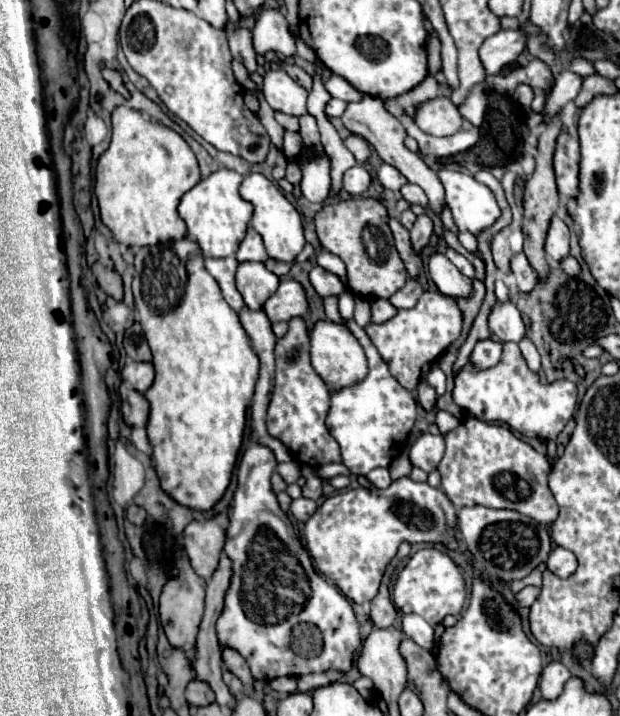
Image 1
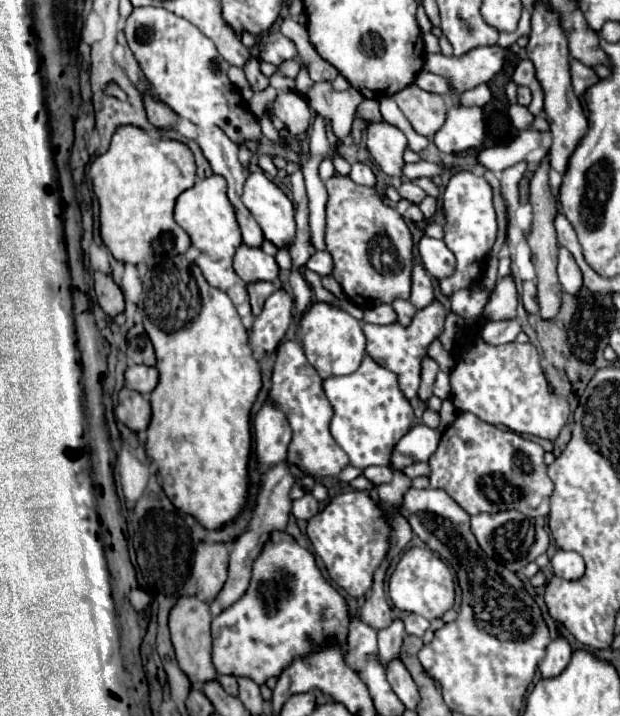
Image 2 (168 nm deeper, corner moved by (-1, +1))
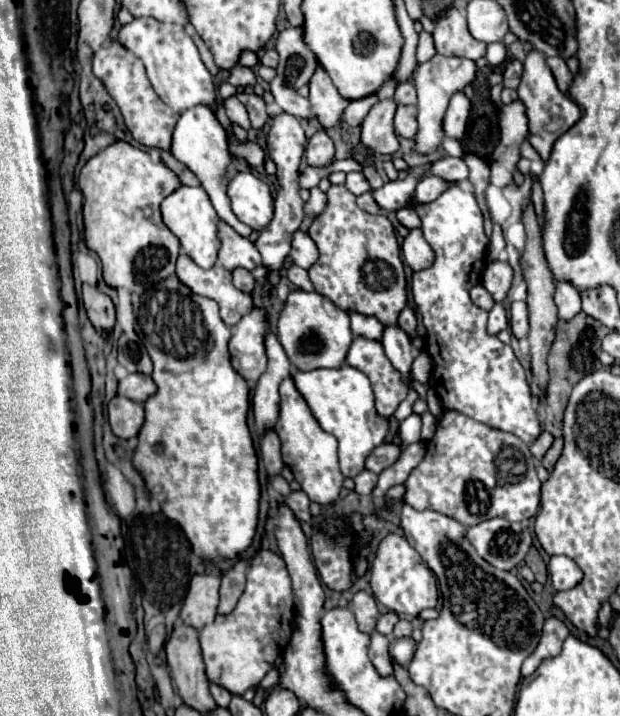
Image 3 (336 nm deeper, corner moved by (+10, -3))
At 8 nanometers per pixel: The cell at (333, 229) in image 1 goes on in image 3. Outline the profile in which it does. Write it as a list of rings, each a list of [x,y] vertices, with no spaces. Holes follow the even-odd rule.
[[[332,185],[326,197],[326,209],[312,221],[308,231],[320,251],[320,259],[308,271],[316,291],[346,313],[374,315],[384,325],[394,325],[408,293],[400,245],[390,219],[364,213],[344,185]]]

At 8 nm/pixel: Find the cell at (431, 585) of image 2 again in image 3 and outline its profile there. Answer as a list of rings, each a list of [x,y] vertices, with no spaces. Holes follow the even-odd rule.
[[[388,535],[380,541],[376,559],[370,567],[370,587],[374,597],[398,615],[412,615],[416,617],[426,607],[436,607],[438,603],[438,587],[432,571],[424,565],[422,557],[410,547],[410,543],[400,535]]]

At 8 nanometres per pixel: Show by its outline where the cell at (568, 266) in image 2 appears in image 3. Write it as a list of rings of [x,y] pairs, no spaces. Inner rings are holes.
[[[556,281],[556,295],[554,295],[558,315],[562,319],[572,319],[580,311],[580,295],[576,287],[568,281]]]

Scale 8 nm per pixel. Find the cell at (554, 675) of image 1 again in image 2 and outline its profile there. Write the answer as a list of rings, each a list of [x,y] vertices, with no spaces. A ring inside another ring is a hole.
[[[559,635],[557,639],[553,639],[547,649],[545,649],[545,657],[539,661],[539,671],[543,677],[553,677],[553,675],[559,675],[569,659],[571,659],[571,645],[567,641],[567,637]]]

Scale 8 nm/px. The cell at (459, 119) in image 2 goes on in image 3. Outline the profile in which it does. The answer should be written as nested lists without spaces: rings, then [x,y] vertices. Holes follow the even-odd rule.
[[[456,93],[448,105],[448,111],[442,121],[442,129],[446,137],[452,139],[462,139],[468,123],[468,113],[470,113],[470,101],[466,99],[464,93]]]

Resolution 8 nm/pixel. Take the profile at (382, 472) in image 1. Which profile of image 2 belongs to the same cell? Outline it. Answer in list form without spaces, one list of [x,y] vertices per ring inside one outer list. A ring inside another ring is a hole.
[[[367,467],[363,471],[363,475],[375,483],[375,485],[383,485],[383,483],[389,483],[391,477],[393,477],[393,469],[391,467]]]

